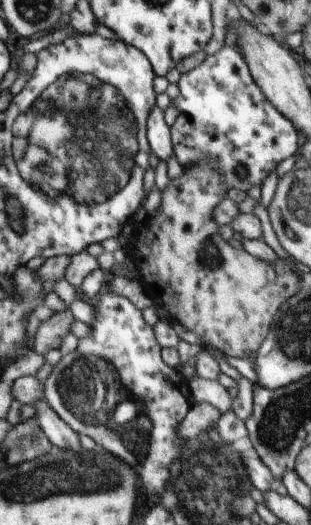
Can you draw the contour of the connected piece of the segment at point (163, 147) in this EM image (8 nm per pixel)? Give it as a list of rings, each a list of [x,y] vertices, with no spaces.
[[[157,106],[151,109],[149,117],[147,117],[145,136],[150,151],[155,154],[159,161],[166,162],[173,152],[170,141],[170,128],[163,121],[162,110]]]

